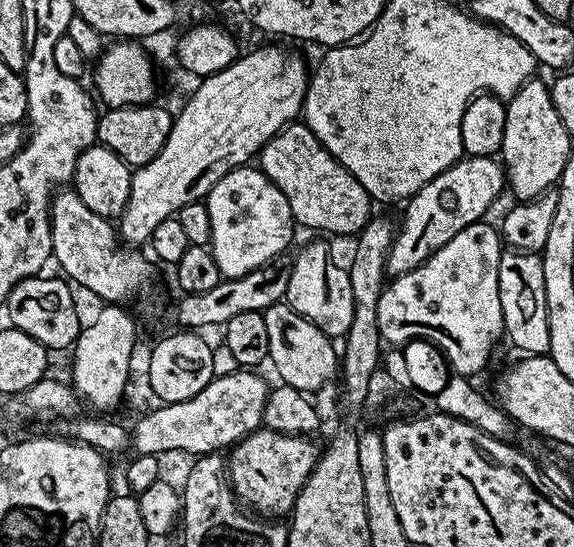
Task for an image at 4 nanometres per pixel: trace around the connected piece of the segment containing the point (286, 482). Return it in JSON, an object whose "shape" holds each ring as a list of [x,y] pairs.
{"shape":[[[265,428],[256,429],[246,438],[241,438],[229,451],[230,459],[227,457],[224,462],[230,488],[239,503],[262,516],[289,515],[294,509],[295,498],[318,463],[320,446],[314,440],[310,436],[281,434]]]}

